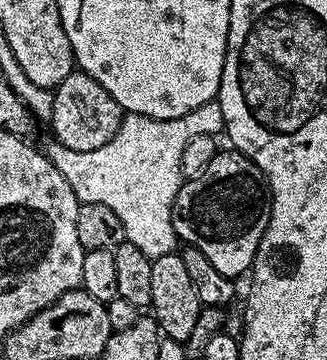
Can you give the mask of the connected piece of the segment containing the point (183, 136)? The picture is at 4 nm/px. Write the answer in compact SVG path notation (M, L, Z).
M218 100L205 103L197 107L197 111L189 111L189 115L181 115L177 119L153 119L149 115L127 113L121 127L105 147L97 147L97 151L69 151L64 145L51 143L45 149L48 159L65 175L69 187L73 187L73 195L84 205L89 203L105 203L117 219L121 219L121 227L126 240L133 243L133 247L141 247L141 251L150 258L169 255L176 252L177 238L173 231L173 203L177 199L177 191L185 180L181 171L181 155L189 139L202 133L219 135L224 132L223 116Z

